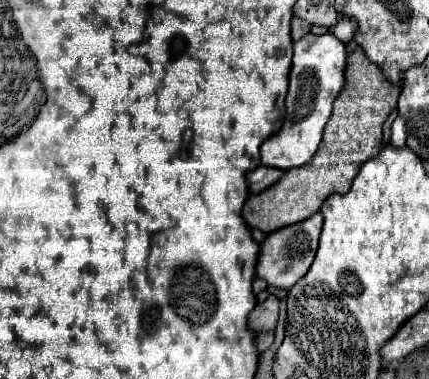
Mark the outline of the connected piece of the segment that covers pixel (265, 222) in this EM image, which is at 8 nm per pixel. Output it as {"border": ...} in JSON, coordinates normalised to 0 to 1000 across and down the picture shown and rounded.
{"border":[[[814,111],[804,227],[776,269],[776,301],[758,332],[744,396],[711,438],[664,449],[650,480],[576,522],[566,538],[566,580],[576,596],[604,602],[608,612],[636,612],[641,602],[692,591],[697,580],[730,570],[748,549],[753,528],[776,507],[804,512],[837,438],[883,401],[888,332],[902,317],[907,296],[925,280],[930,248],[930,227],[902,216],[883,195],[883,174],[865,169],[865,158],[828,111]]]}

